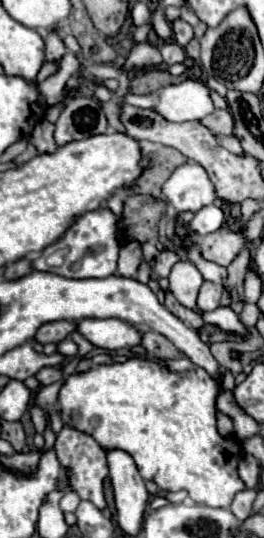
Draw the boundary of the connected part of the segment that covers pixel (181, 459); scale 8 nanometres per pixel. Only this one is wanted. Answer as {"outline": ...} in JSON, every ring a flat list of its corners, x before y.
{"outline":[[130,358,124,364,98,366,84,374,74,374,62,386,58,400,62,408,62,420,86,434,92,434,104,448,122,448,132,454,144,480,154,480,162,490,188,490,194,502,206,506,228,508,234,494,244,488,238,478,238,462,244,456,240,442,230,436,222,438,216,430,216,394,220,382,214,380,204,368,194,368,182,374,168,370,156,370,156,362]]}

